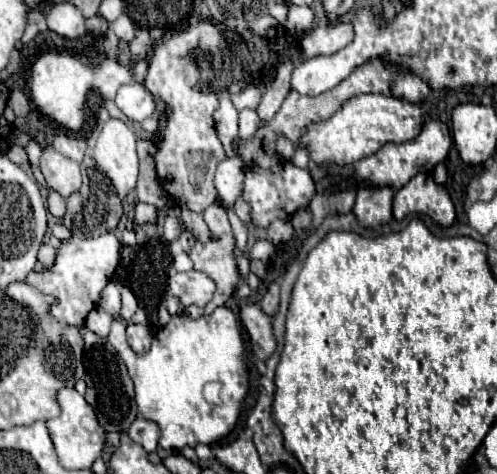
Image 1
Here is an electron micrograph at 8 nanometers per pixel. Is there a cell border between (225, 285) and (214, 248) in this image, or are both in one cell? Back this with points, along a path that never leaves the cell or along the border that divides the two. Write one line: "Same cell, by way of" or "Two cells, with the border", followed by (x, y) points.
Same cell, by way of (221, 266)

